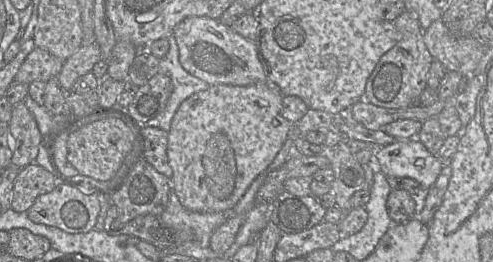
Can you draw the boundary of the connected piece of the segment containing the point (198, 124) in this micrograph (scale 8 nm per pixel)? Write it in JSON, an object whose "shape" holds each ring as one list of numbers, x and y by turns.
{"shape":[[225,84,210,85,204,91,199,91,185,99,176,111,168,132,167,156,173,170,170,179,174,192,182,206,194,212,230,212,245,194,254,179,273,162,276,155,288,138,293,123,281,115,283,94,280,90,273,90,266,84,253,84,247,86,232,86]]}

